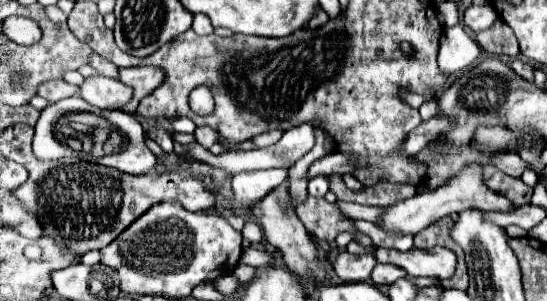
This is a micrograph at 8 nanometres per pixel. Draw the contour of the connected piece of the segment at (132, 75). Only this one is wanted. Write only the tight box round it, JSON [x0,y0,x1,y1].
[120,67,164,113]

